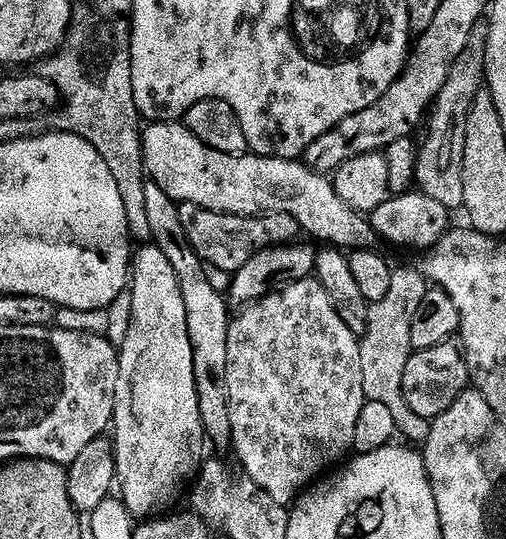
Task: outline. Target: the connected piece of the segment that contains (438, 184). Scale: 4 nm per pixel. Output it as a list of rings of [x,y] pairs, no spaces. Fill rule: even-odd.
[[[483,17],[472,28],[472,37],[468,37],[468,46],[464,53],[456,57],[452,73],[448,73],[445,93],[438,95],[428,116],[425,128],[426,140],[421,141],[415,165],[417,190],[423,195],[440,201],[451,213],[461,212],[464,208],[464,137],[468,137],[468,113],[472,101],[486,83],[486,54],[488,53],[488,33],[490,20]]]

